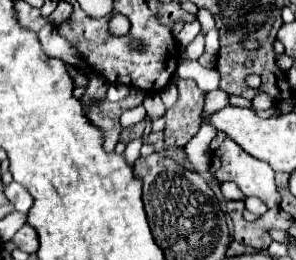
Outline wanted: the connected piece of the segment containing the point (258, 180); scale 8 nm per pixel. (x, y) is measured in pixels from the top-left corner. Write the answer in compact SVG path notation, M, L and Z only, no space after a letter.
M228 137L212 155L210 173L218 182L234 181L246 197L260 197L270 209L280 205L275 172L270 165L248 155L238 143Z

